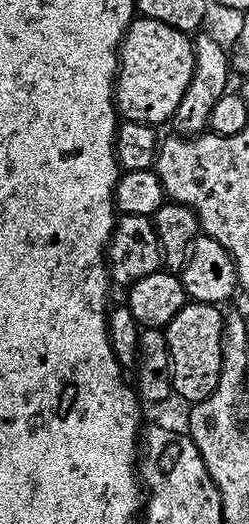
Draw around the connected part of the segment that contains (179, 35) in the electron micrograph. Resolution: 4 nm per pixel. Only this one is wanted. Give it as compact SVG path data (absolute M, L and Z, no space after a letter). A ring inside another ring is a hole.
M136 18L117 55L117 86L113 98L118 114L128 123L158 125L166 119L167 122L174 120L175 111L191 87L197 67L198 54L186 32L156 19Z

